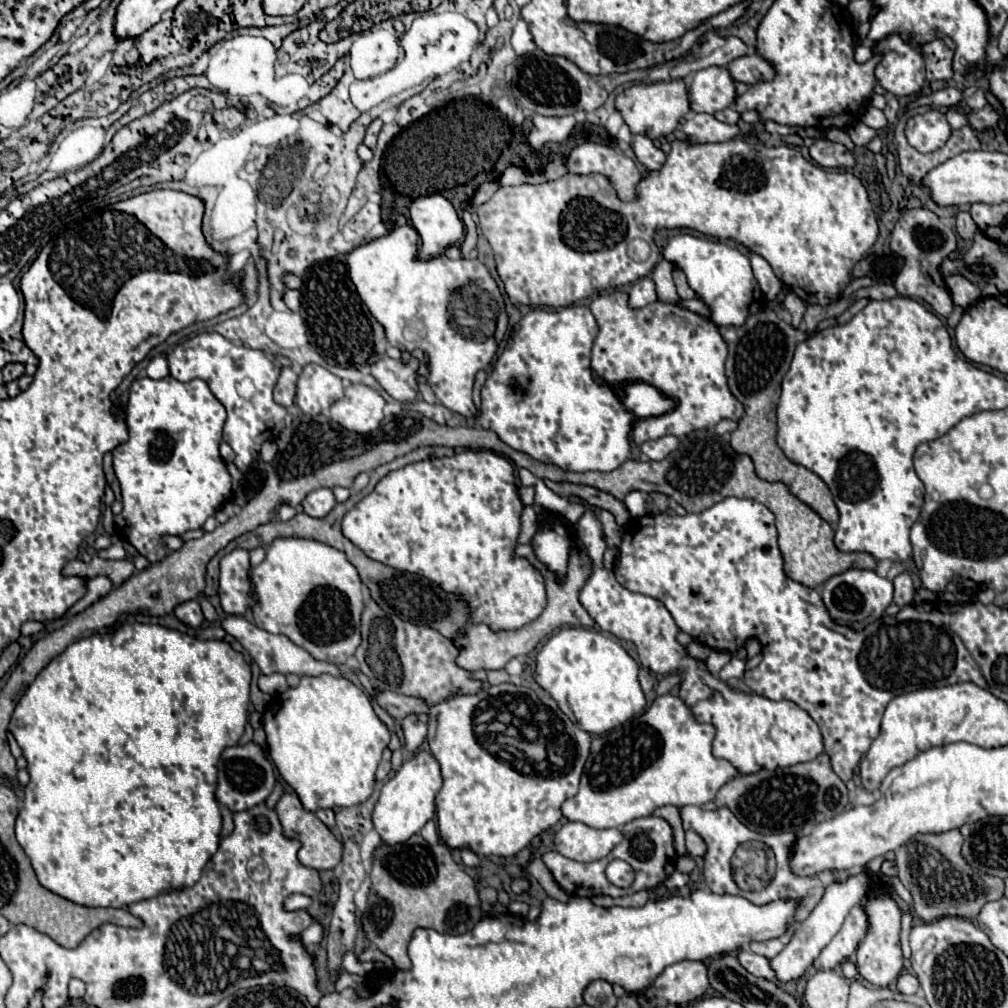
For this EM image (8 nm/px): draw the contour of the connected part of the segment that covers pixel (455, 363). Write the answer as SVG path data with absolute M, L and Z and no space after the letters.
M406 224L388 232L382 238L376 238L368 244L354 248L346 258L350 280L354 282L360 298L364 300L372 316L384 326L386 338L392 346L406 352L422 350L428 354L430 358L428 382L440 404L444 404L454 414L470 418L476 416L476 408L472 402L472 386L476 372L490 366L500 342L508 334L510 318L506 312L504 294L480 260L466 260L466 258L450 260L444 254L420 260L418 240L420 236L416 234L416 230L410 224Z

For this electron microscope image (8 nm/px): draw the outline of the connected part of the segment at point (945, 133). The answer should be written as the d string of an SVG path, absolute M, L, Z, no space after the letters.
M928 110L908 120L906 138L920 152L934 152L948 142L950 124L940 110Z

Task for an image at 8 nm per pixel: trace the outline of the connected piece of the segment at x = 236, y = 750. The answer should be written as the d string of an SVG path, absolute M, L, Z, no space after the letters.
M250 742L246 746L232 746L222 752L220 762L218 762L216 798L218 798L218 802L226 804L232 812L248 810L248 808L264 802L270 796L274 782L276 782L274 768L260 746L256 746L254 742Z

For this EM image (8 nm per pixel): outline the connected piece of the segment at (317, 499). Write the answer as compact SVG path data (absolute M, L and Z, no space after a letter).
M318 488L304 498L302 506L304 506L304 512L308 516L324 518L336 506L336 498L334 498L334 492L330 488Z

